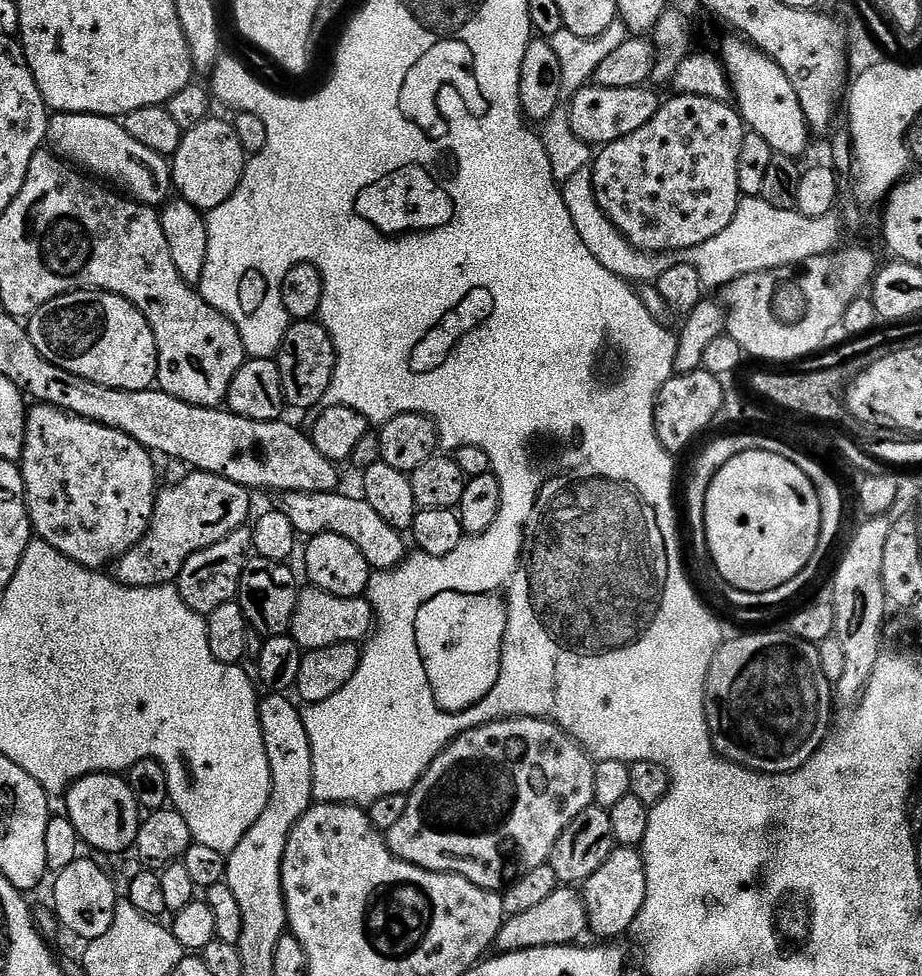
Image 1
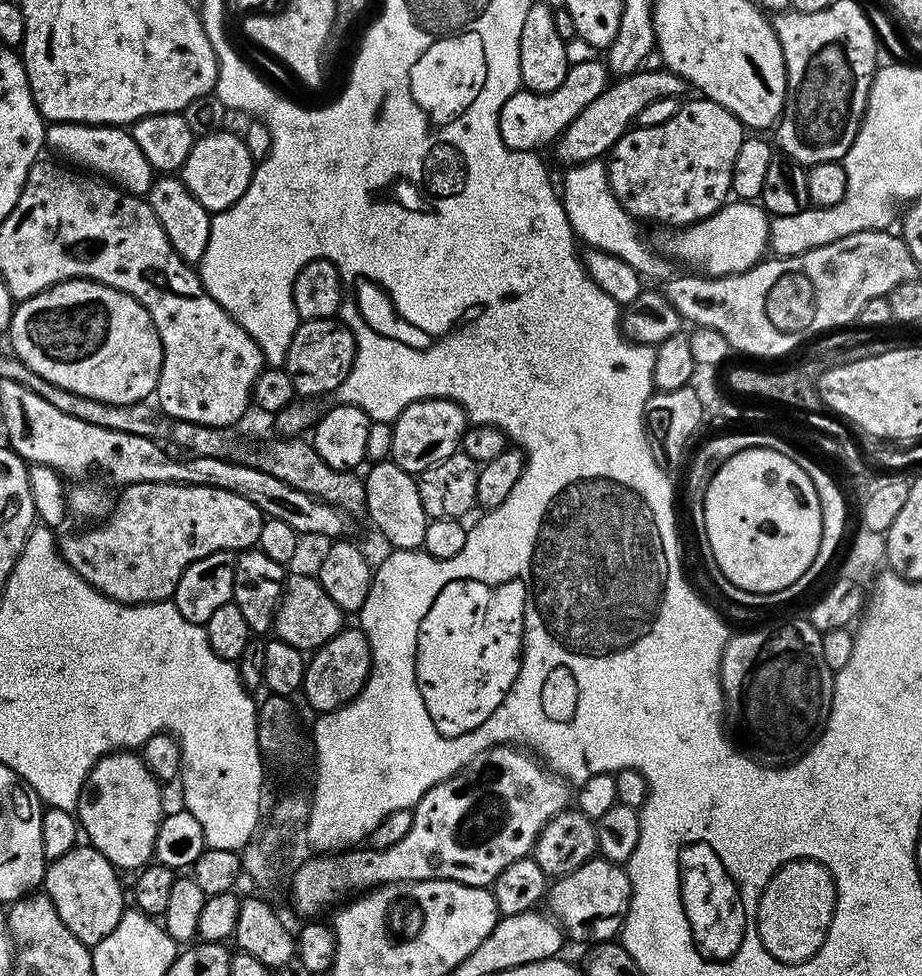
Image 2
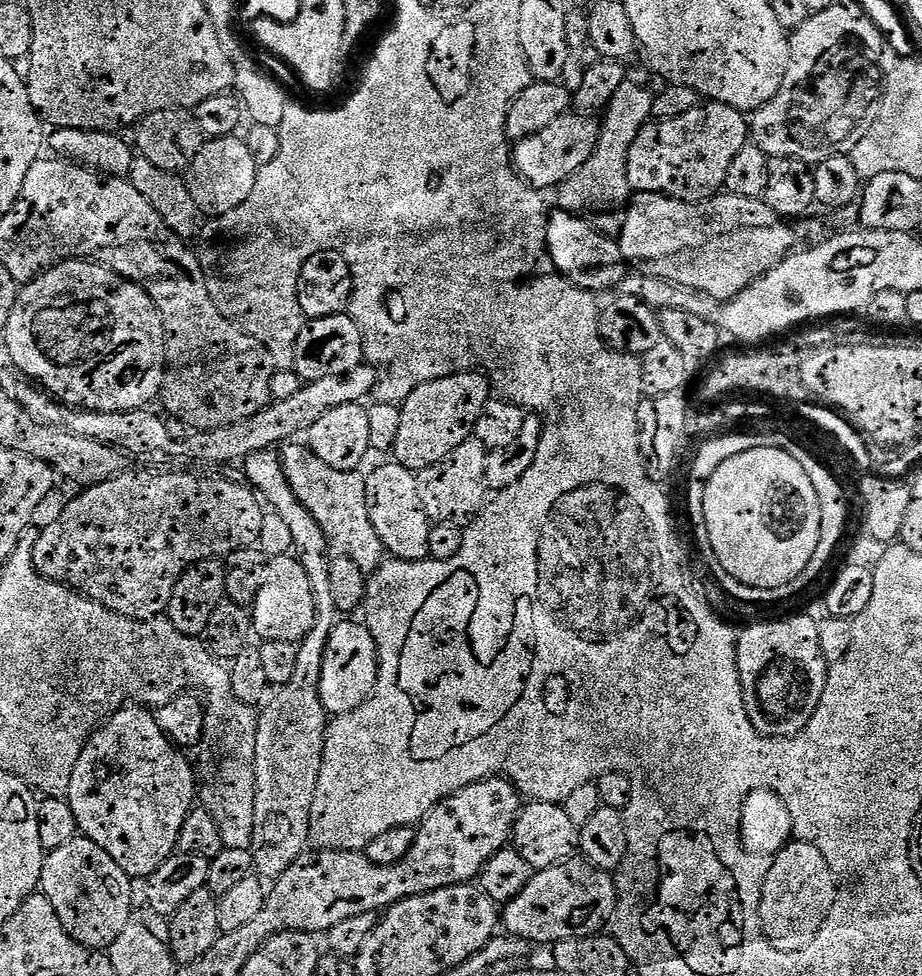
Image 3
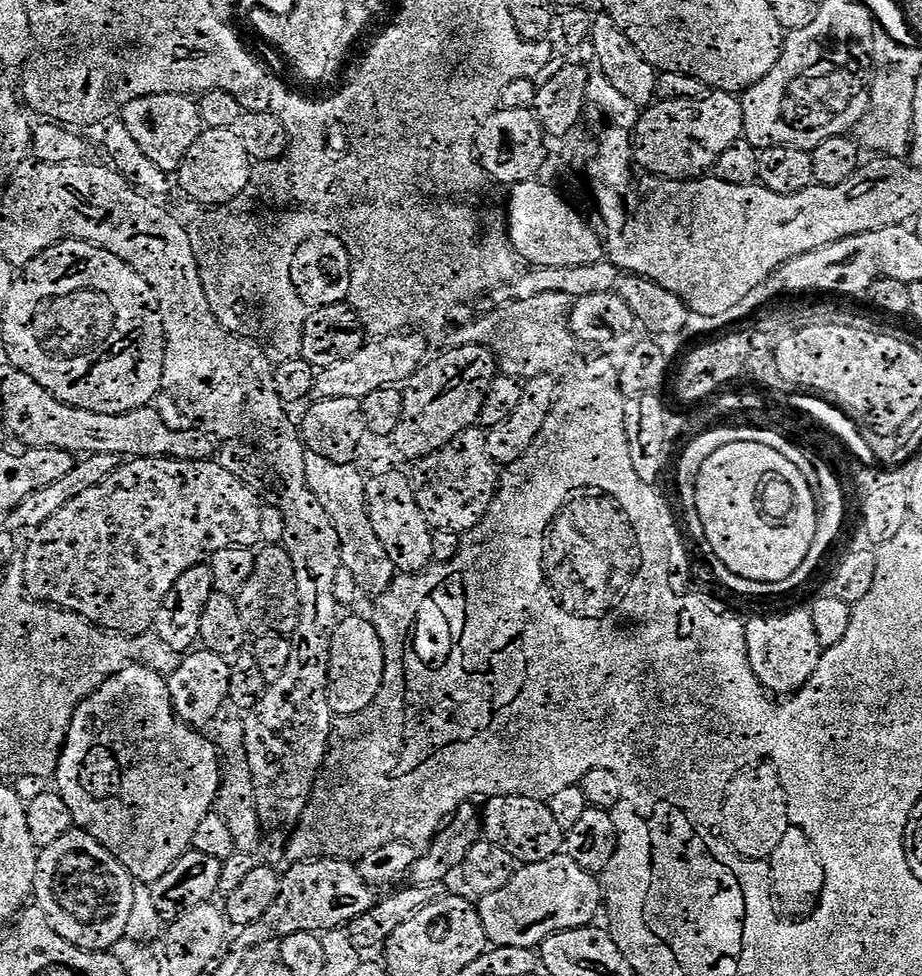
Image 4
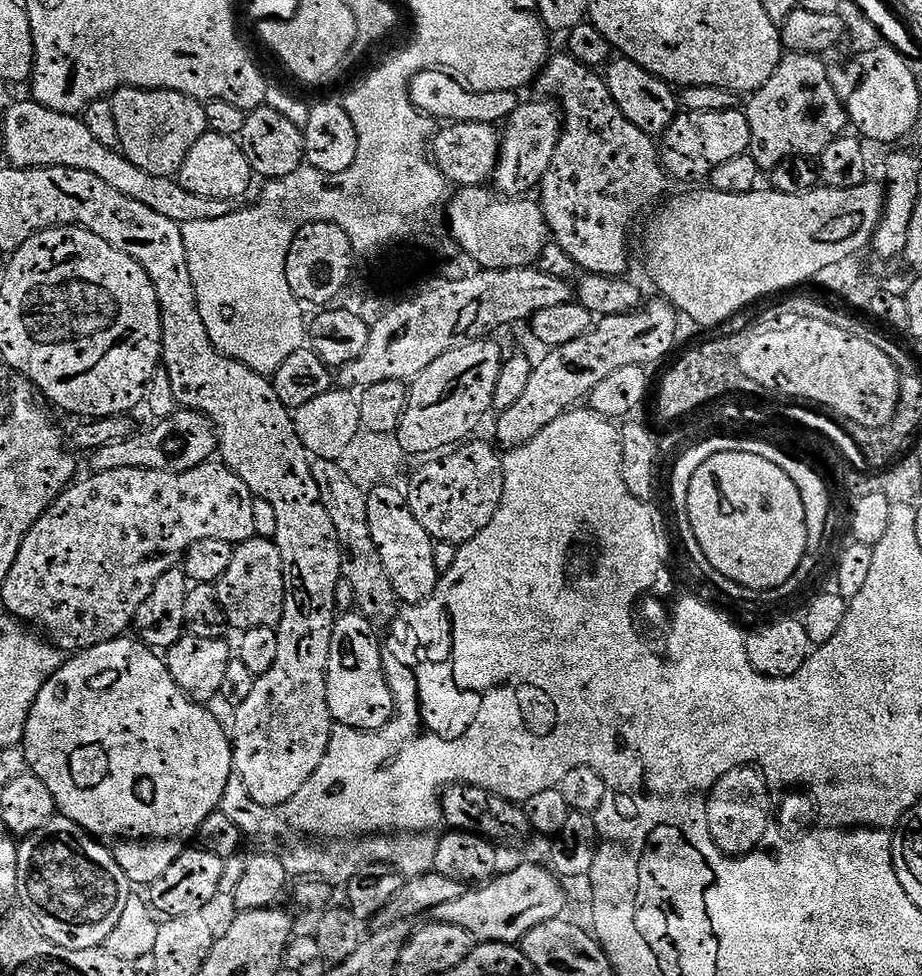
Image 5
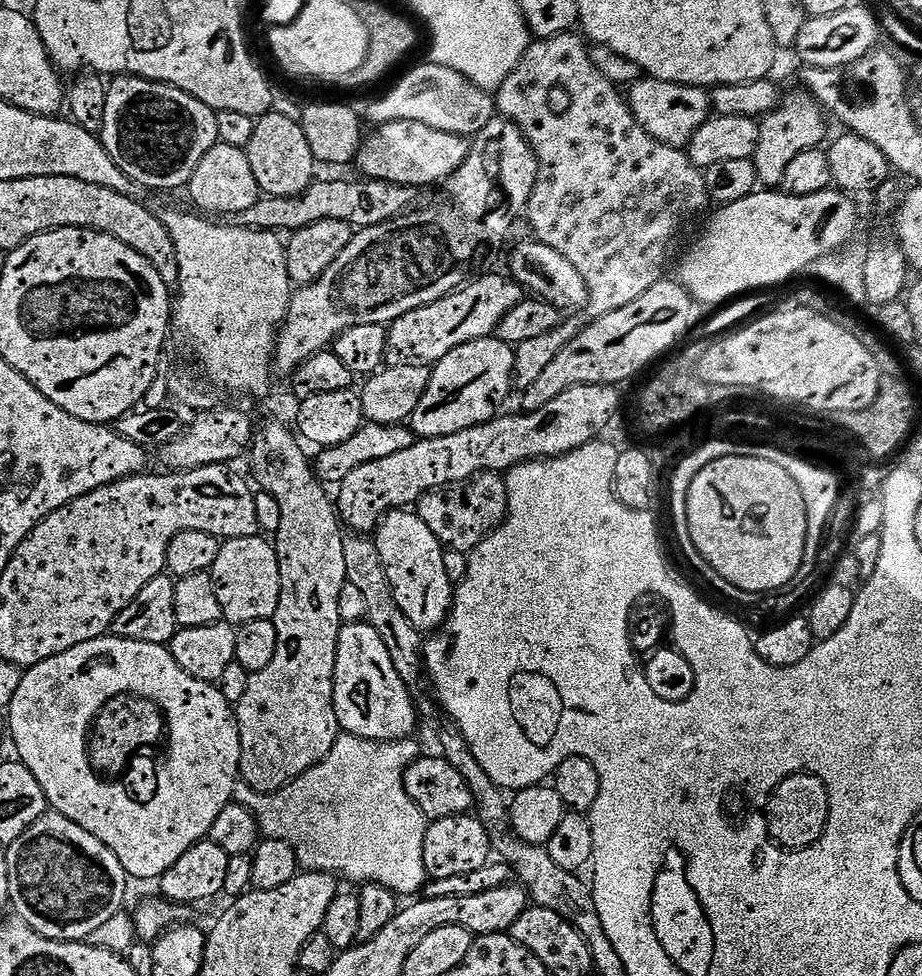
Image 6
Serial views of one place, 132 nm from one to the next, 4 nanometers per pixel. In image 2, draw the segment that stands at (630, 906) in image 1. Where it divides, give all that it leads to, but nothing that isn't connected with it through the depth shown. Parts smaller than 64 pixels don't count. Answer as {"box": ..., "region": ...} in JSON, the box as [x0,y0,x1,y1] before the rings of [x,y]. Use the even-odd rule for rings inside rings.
{"box":[550,858,632,946],"region":[[[597,858],[574,870],[574,874],[559,877],[551,885],[550,904],[551,900],[551,915],[571,939],[573,936],[578,943],[587,946],[597,942],[612,942],[624,931],[624,920],[632,905],[632,883],[621,865]]]}

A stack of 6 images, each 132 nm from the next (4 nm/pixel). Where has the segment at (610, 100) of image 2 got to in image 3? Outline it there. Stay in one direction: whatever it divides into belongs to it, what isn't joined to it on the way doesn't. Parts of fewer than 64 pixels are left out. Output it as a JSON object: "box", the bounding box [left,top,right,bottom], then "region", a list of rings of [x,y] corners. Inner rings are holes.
{"box":[522,110,607,190],"region":[[[573,110],[554,126],[550,126],[550,130],[542,130],[538,138],[522,148],[522,167],[528,185],[537,190],[559,189],[566,178],[578,174],[578,170],[582,170],[582,166],[589,164],[590,158],[598,154],[598,146],[602,144],[606,128],[607,121],[603,111]]]}

